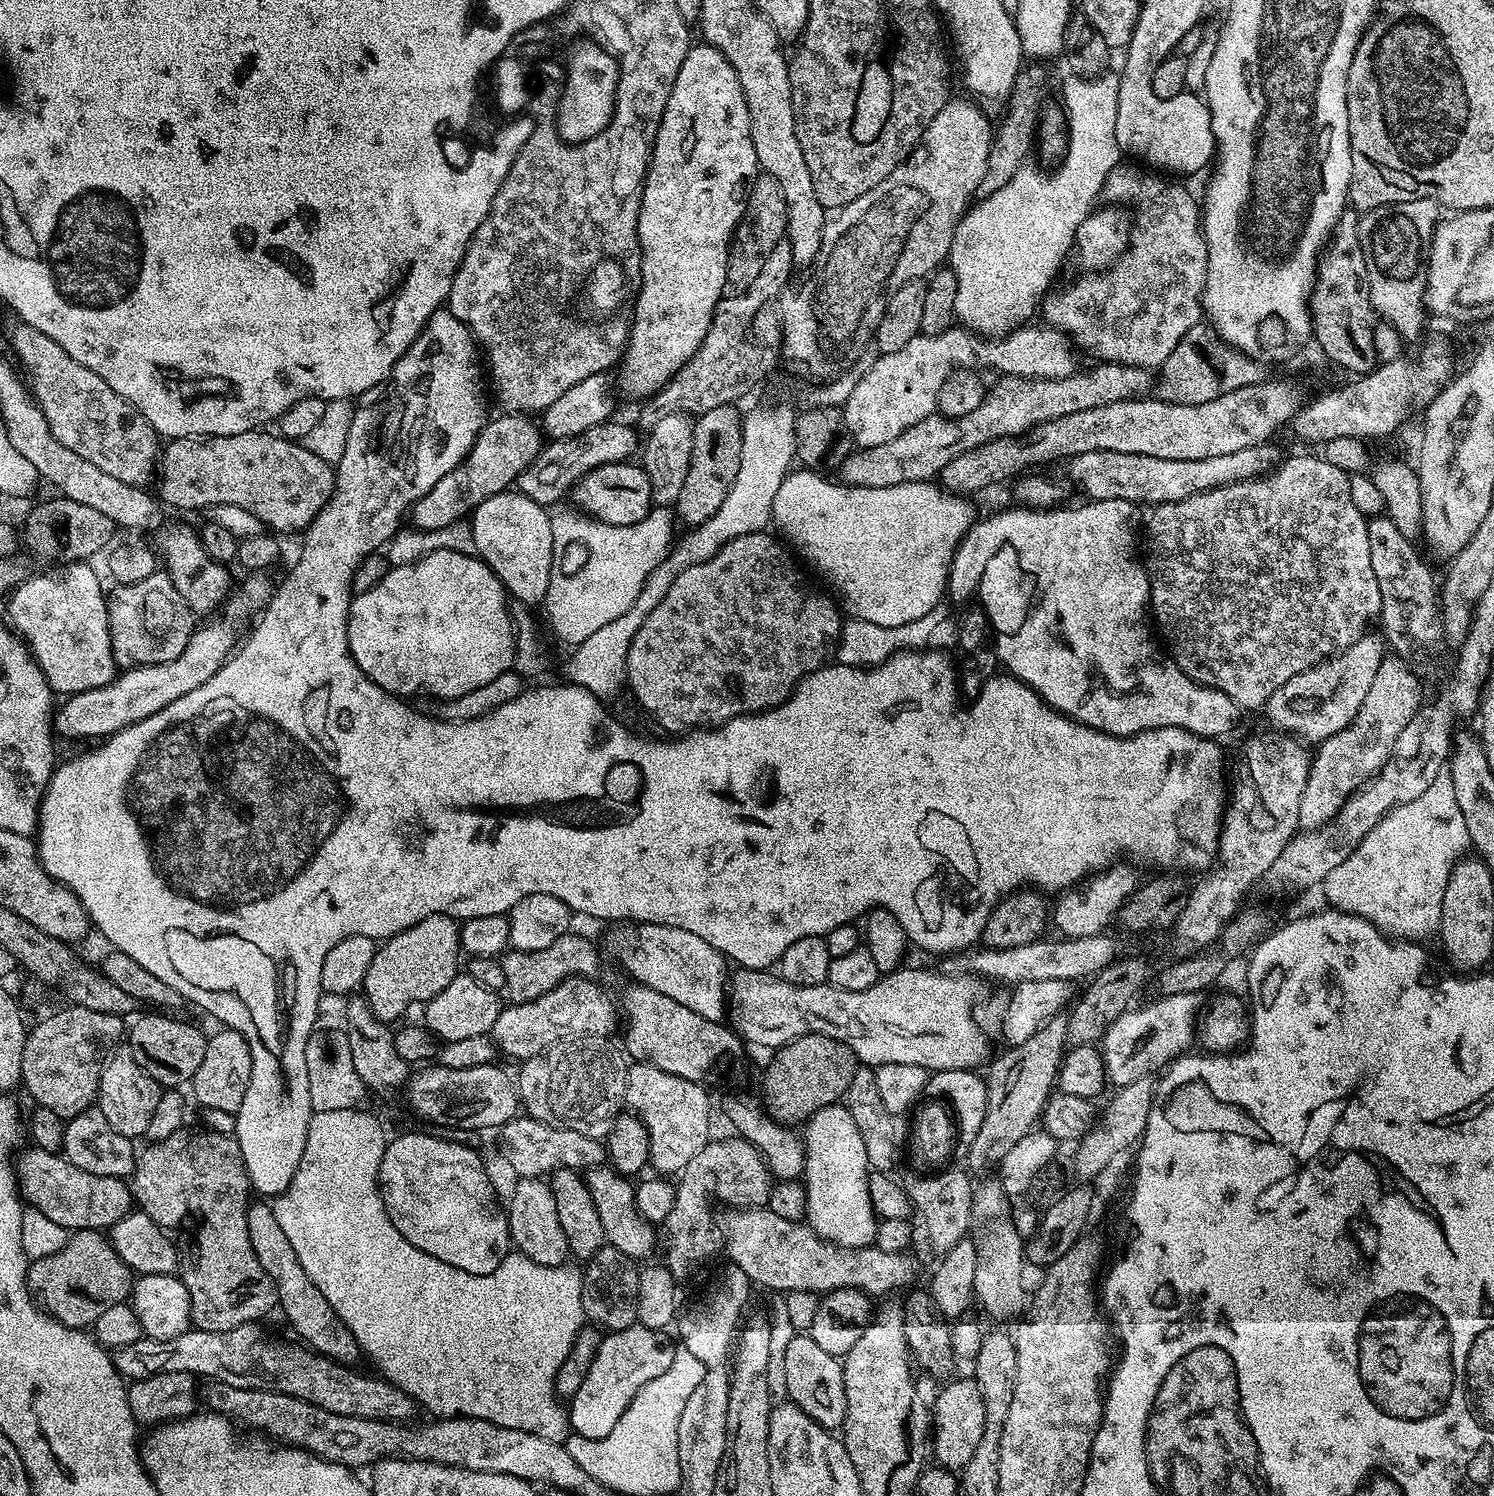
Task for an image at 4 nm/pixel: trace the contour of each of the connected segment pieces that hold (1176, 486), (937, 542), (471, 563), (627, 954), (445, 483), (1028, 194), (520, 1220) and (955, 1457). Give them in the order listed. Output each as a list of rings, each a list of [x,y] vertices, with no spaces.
[[[1267,442],[1250,446],[1246,450],[1237,450],[1234,454],[1218,454],[1218,458],[1201,460],[1171,460],[1150,458],[1142,454],[1091,452],[1071,457],[1067,464],[1073,482],[1088,495],[1085,497],[1089,501],[1129,500],[1133,506],[1140,504],[1155,506],[1185,500],[1194,494],[1218,486],[1243,480],[1259,480],[1260,477],[1269,475],[1274,465],[1281,459],[1279,450],[1273,446],[1273,443]]]
[[[816,470],[789,471],[788,477],[778,486],[778,494],[774,494],[774,506],[772,507],[771,523],[777,524],[782,531],[788,535],[787,543],[791,545],[797,553],[801,552],[834,587],[840,591],[839,599],[844,599],[843,607],[849,608],[851,615],[858,620],[874,622],[874,626],[906,626],[906,622],[914,622],[922,618],[929,610],[934,610],[945,599],[948,586],[948,571],[952,569],[952,559],[956,553],[956,548],[960,541],[968,535],[968,529],[976,523],[978,513],[972,509],[972,500],[957,496],[955,492],[945,492],[939,483],[923,480],[922,482],[910,482],[902,486],[886,486],[885,488],[850,488],[843,482],[831,484],[828,480],[823,480],[821,473]]]
[[[453,548],[434,550],[427,556],[413,560],[411,564],[401,564],[389,567],[388,573],[370,590],[360,595],[353,595],[348,606],[348,650],[352,653],[354,662],[366,673],[369,680],[374,681],[382,690],[397,698],[409,698],[419,688],[425,688],[432,696],[437,696],[440,702],[456,700],[459,696],[470,694],[475,688],[484,687],[492,679],[498,678],[503,672],[513,667],[516,658],[516,634],[510,615],[510,597],[504,591],[504,584],[492,572],[491,566],[468,552],[456,552]]]
[[[633,923],[631,926],[618,926],[608,936],[608,944],[612,947],[614,955],[620,959],[620,964],[633,976],[631,978],[637,984],[644,984],[653,988],[659,994],[666,994],[668,998],[674,998],[689,1010],[700,1014],[703,1018],[714,1021],[723,1021],[726,1016],[726,972],[724,976],[724,964],[726,957],[717,948],[710,946],[710,942],[698,938],[698,934],[690,934],[690,930],[678,930],[678,926],[666,926],[665,924]]]
[[[500,414],[497,420],[489,419],[482,431],[476,435],[474,446],[468,451],[468,457],[458,466],[454,466],[454,470],[450,470],[450,474],[438,478],[438,482],[434,482],[434,490],[430,490],[422,498],[418,498],[418,502],[412,505],[410,509],[411,527],[421,532],[433,532],[442,530],[451,524],[459,524],[471,513],[472,509],[477,508],[486,498],[499,492],[509,491],[515,485],[518,474],[522,474],[522,470],[526,470],[526,466],[530,466],[530,462],[536,460],[542,447],[541,425],[537,421],[535,424],[532,420],[535,419],[528,414]]]
[[[1101,74],[1090,80],[1074,75],[1067,77],[1062,107],[1068,121],[1068,151],[1059,161],[1060,169],[1053,176],[1047,176],[1031,166],[1020,168],[998,194],[990,194],[973,203],[956,227],[952,249],[948,252],[952,273],[958,278],[958,298],[954,301],[956,320],[981,337],[1007,336],[1013,328],[1029,323],[1035,312],[1037,315],[1038,305],[1053,287],[1052,279],[1060,263],[1067,256],[1069,259],[1073,251],[1078,226],[1082,226],[1084,219],[1097,207],[1096,199],[1101,199],[1110,170],[1121,163],[1122,153],[1114,134],[1120,81],[1115,75],[1108,75]]]
[[[526,1177],[517,1179],[512,1188],[512,1197],[506,1200],[508,1229],[512,1235],[515,1251],[519,1255],[538,1262],[538,1266],[558,1266],[570,1260],[566,1234],[562,1234],[562,1225],[558,1222],[558,1210],[554,1206],[552,1185],[547,1179]]]
[[[952,1378],[936,1396],[936,1405],[930,1408],[930,1424],[934,1431],[930,1436],[930,1452],[935,1463],[945,1470],[963,1470],[966,1462],[974,1458],[982,1430],[986,1430],[986,1406],[982,1402],[982,1390],[978,1390],[975,1379]]]

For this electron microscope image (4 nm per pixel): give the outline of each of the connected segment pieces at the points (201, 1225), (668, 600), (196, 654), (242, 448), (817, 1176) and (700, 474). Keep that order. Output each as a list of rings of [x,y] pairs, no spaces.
[[[185,1126],[166,1138],[151,1141],[147,1146],[149,1148],[145,1152],[143,1149],[137,1155],[136,1168],[130,1177],[132,1199],[135,1207],[139,1211],[145,1212],[150,1218],[154,1218],[154,1222],[158,1222],[158,1226],[171,1235],[176,1245],[178,1275],[180,1281],[186,1286],[186,1294],[190,1294],[191,1327],[198,1330],[206,1330],[207,1332],[225,1332],[226,1330],[234,1330],[243,1324],[263,1321],[263,1316],[271,1308],[275,1309],[277,1307],[276,1287],[274,1282],[270,1282],[266,1270],[262,1270],[262,1262],[258,1262],[258,1254],[254,1254],[254,1246],[250,1246],[250,1230],[246,1230],[246,1214],[250,1203],[250,1195],[248,1196],[250,1185],[246,1174],[246,1166],[242,1162],[242,1150],[238,1146],[235,1135],[228,1133],[227,1136],[224,1132],[211,1132],[208,1128]]]
[[[767,531],[742,534],[733,540],[727,540],[718,550],[718,554],[714,554],[706,562],[698,562],[684,568],[674,578],[670,590],[666,590],[662,602],[658,602],[658,606],[654,606],[654,610],[650,610],[650,614],[642,622],[638,634],[634,634],[628,647],[628,656],[624,659],[626,679],[628,678],[628,684],[632,687],[637,702],[668,731],[665,733],[684,734],[689,730],[704,730],[709,726],[722,725],[727,720],[733,720],[736,716],[746,716],[753,712],[766,712],[770,708],[778,707],[795,692],[796,685],[809,672],[815,672],[817,668],[825,667],[826,661],[829,659],[827,656],[830,656],[834,645],[839,641],[842,615],[840,616],[841,609],[838,607],[837,601],[823,596],[800,573],[799,566],[792,561],[793,553],[783,543],[780,545],[774,537],[768,535]]]
[[[248,574],[245,577],[240,589],[238,584],[235,591],[220,605],[218,611],[205,619],[208,621],[201,628],[200,625],[193,627],[190,642],[186,642],[186,650],[182,650],[178,658],[161,664],[129,668],[121,671],[108,684],[98,686],[94,690],[71,693],[65,699],[68,701],[61,708],[59,705],[55,709],[55,735],[65,736],[68,740],[88,740],[91,736],[107,738],[123,728],[129,728],[131,724],[137,724],[158,714],[158,710],[170,706],[170,702],[182,698],[182,694],[198,690],[202,682],[210,682],[210,678],[218,674],[225,660],[233,655],[238,641],[253,623],[254,616],[251,616],[251,612],[259,613],[272,599],[274,584],[267,580],[267,575]]]
[[[257,430],[255,432],[243,432],[242,434],[226,434],[225,436],[178,436],[169,439],[163,445],[158,457],[159,480],[160,492],[158,491],[158,496],[167,507],[169,504],[172,508],[201,508],[201,510],[207,510],[216,504],[242,506],[242,510],[250,510],[250,514],[254,514],[254,518],[258,518],[261,525],[273,533],[297,532],[297,534],[300,534],[312,525],[316,515],[324,509],[326,502],[332,497],[332,492],[336,489],[336,469],[333,465],[326,463],[322,458],[318,458],[318,454],[314,454],[311,447],[305,446],[303,443],[295,440],[287,440],[285,436],[279,434],[273,434],[271,436],[268,430]]]
[[[837,1102],[815,1112],[804,1130],[802,1185],[807,1192],[807,1223],[822,1239],[839,1247],[871,1245],[876,1238],[878,1217],[868,1189],[870,1165],[866,1158],[866,1142],[862,1142],[854,1118],[850,1118],[843,1103]]]
[[[727,404],[714,406],[714,410],[706,410],[695,417],[692,426],[692,449],[690,450],[690,470],[686,470],[686,482],[682,494],[678,494],[674,505],[674,516],[677,521],[688,524],[689,529],[704,524],[722,506],[726,494],[730,494],[730,486],[734,486],[734,478],[738,478],[738,462],[742,454],[742,412],[739,407]]]

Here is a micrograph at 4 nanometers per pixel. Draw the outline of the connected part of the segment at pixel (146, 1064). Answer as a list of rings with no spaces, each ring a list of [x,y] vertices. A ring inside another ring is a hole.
[[[149,1011],[149,1016],[140,1016],[126,1032],[126,1040],[128,1036],[127,1047],[134,1054],[134,1062],[138,1062],[138,1066],[142,1066],[142,1070],[146,1070],[146,1074],[150,1074],[150,1078],[154,1078],[157,1084],[168,1090],[176,1090],[181,1086],[187,1085],[194,1078],[194,1074],[198,1070],[198,1066],[202,1066],[202,1057],[206,1054],[206,1046],[208,1045],[208,1036],[200,1028],[195,1028],[192,1024],[187,1024],[184,1020],[175,1020],[175,1015],[161,1014],[159,1011]]]

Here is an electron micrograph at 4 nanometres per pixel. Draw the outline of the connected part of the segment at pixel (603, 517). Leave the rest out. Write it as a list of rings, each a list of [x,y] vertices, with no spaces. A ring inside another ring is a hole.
[[[636,462],[622,464],[607,464],[598,466],[598,470],[590,470],[582,479],[578,480],[570,491],[570,500],[581,513],[587,514],[594,520],[604,524],[613,524],[630,528],[633,524],[642,522],[652,511],[652,487],[643,467]]]

